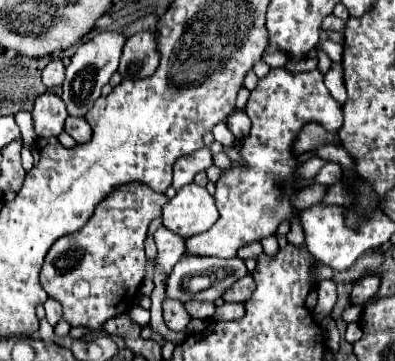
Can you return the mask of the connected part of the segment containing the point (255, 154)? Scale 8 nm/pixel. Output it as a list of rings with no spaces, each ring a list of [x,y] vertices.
[[[272,69],[264,79],[258,81],[258,87],[250,93],[246,115],[252,119],[252,129],[246,139],[242,139],[242,157],[246,159],[246,167],[232,165],[232,169],[224,171],[222,177],[216,183],[216,207],[220,211],[220,219],[204,233],[192,235],[186,239],[186,255],[198,255],[198,257],[234,257],[236,251],[252,241],[260,241],[262,237],[274,235],[278,225],[284,219],[292,219],[292,205],[290,195],[294,195],[294,169],[296,169],[296,157],[292,155],[292,141],[300,133],[300,129],[308,121],[318,121],[326,131],[338,131],[342,127],[342,107],[332,99],[328,89],[322,83],[322,73],[318,69],[308,73],[288,73],[286,69]]]

